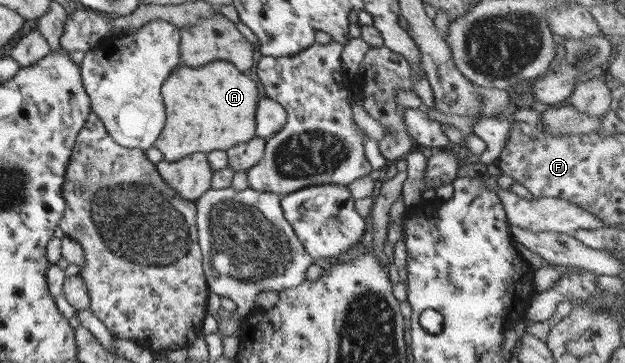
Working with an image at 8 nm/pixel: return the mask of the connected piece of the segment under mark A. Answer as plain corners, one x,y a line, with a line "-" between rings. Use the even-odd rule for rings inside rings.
215,60
198,68
190,68
180,64
175,70
172,71
172,73
170,73
170,75
168,75
168,77
166,77
166,80
162,82
162,85
160,86
160,95
163,99
165,107
165,120
163,125
164,127
160,131
159,138
154,141
153,147
160,151
164,161
175,162
176,160
182,159
183,157
196,152
207,154
212,150
226,151
228,148
234,147
234,145
237,145
238,143
246,143
246,141
250,141
250,139
255,136
255,103
258,99
258,89
256,88
256,83
249,79
247,73
237,71
236,67
233,67
228,62

